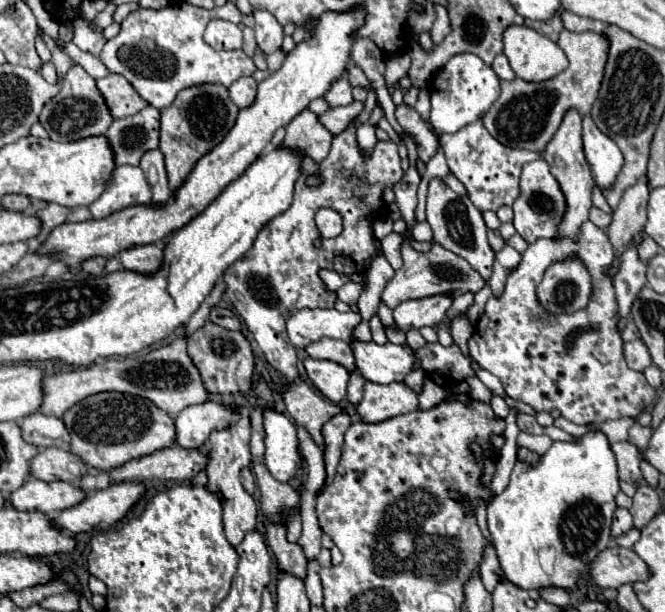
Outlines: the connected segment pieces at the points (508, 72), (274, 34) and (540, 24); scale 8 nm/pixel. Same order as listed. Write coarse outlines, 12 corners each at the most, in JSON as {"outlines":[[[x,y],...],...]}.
{"outlines":[[[496,55],[492,69],[500,79],[516,79],[506,55]],[[254,11],[258,49],[278,51],[284,37],[268,11]],[[558,15],[548,21],[526,19],[524,25],[536,29],[552,41],[558,41],[562,19]]]}

